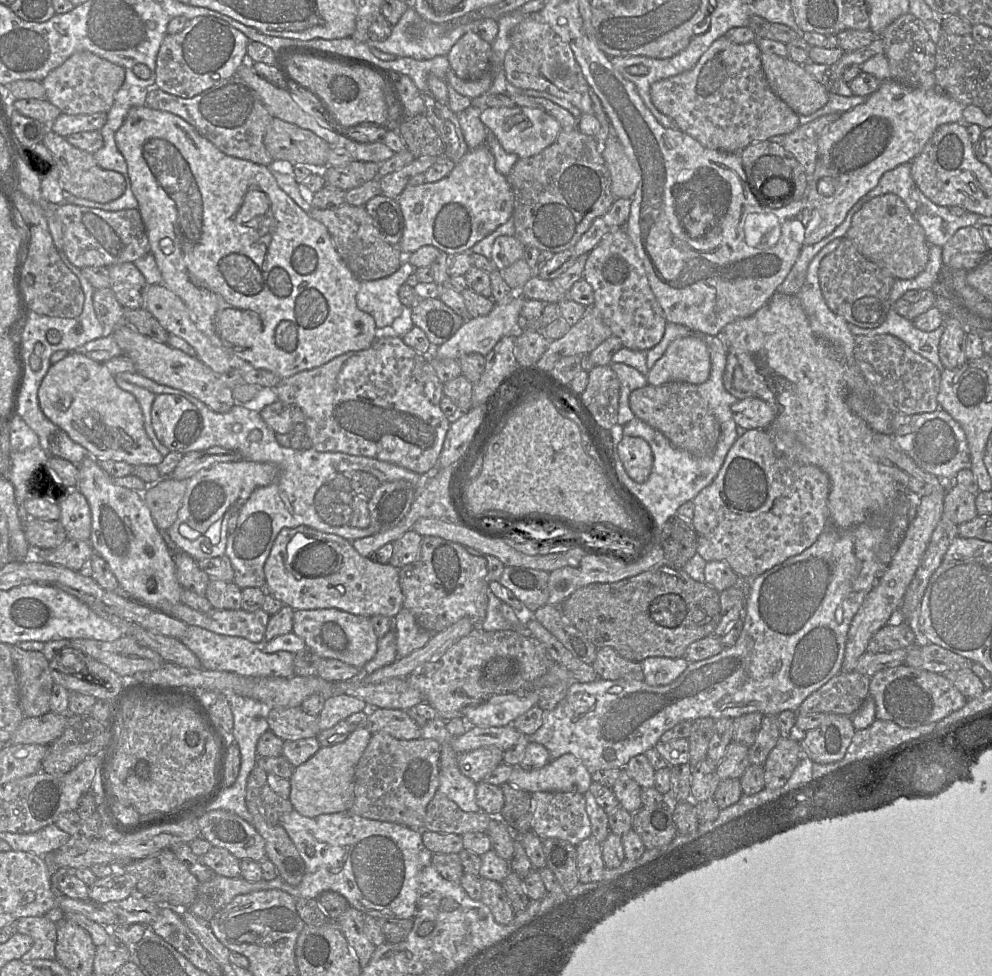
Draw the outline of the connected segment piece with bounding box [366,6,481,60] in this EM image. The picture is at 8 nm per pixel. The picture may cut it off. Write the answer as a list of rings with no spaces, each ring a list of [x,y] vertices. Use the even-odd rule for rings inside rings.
[[[409,6],[397,24],[392,27],[390,36],[384,41],[369,39],[368,46],[374,46],[382,52],[396,57],[410,57],[416,60],[432,59],[436,56],[446,56],[453,45],[467,32],[477,33],[477,27],[481,21],[459,26],[450,23],[432,23],[422,18],[412,6]]]

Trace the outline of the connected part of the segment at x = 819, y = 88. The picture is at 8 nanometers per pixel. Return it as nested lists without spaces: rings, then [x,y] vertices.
[[[761,52],[761,62],[772,91],[797,115],[812,114],[828,102],[829,92],[803,65],[767,52]]]

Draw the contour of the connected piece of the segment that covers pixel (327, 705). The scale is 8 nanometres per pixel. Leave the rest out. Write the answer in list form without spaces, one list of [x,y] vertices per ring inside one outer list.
[[[339,694],[325,700],[318,715],[318,730],[324,731],[345,720],[351,714],[363,711],[367,703],[353,696]]]

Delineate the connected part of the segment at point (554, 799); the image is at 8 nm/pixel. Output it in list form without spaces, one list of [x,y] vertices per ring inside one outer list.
[[[534,792],[531,831],[541,840],[555,838],[576,846],[590,837],[591,825],[585,808],[583,794],[577,792]]]

